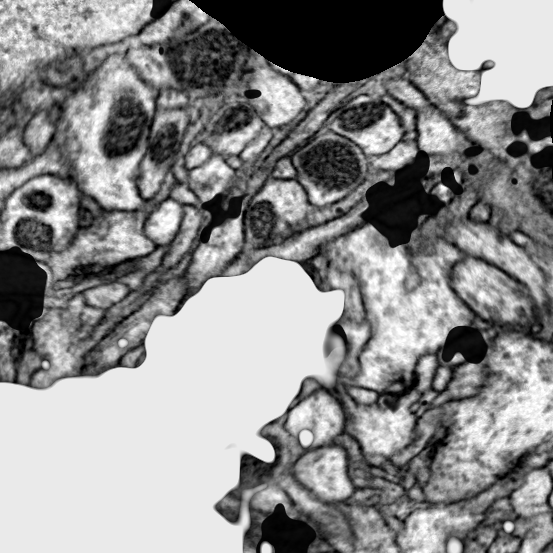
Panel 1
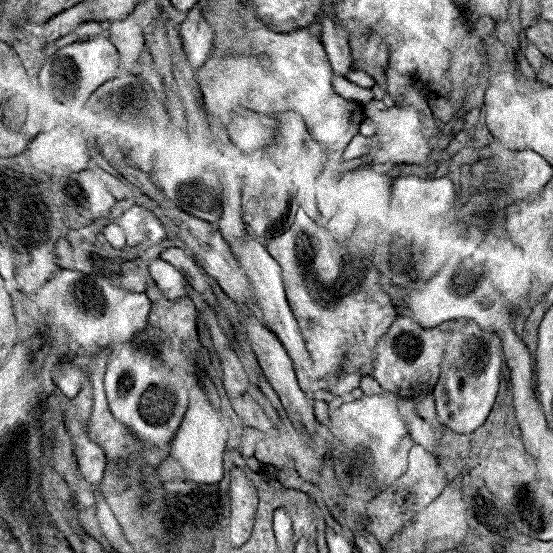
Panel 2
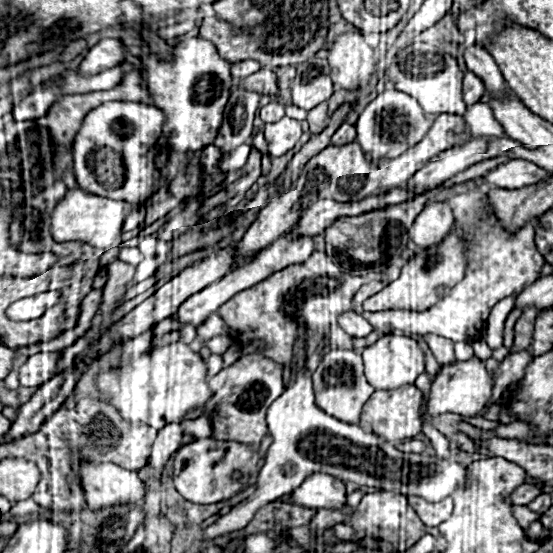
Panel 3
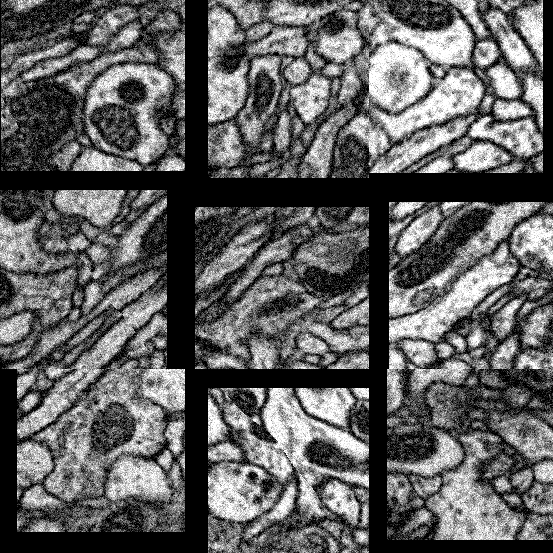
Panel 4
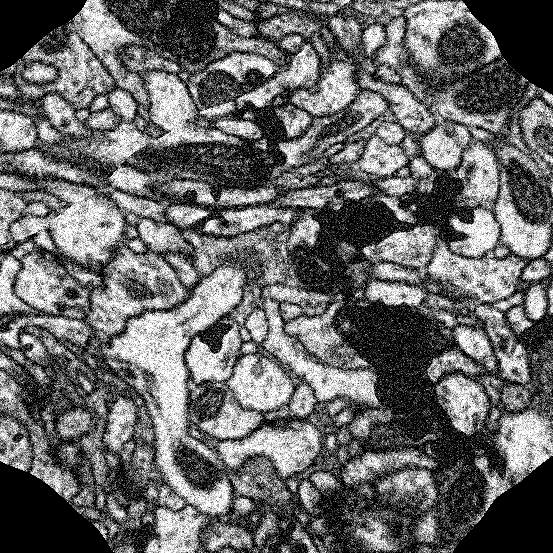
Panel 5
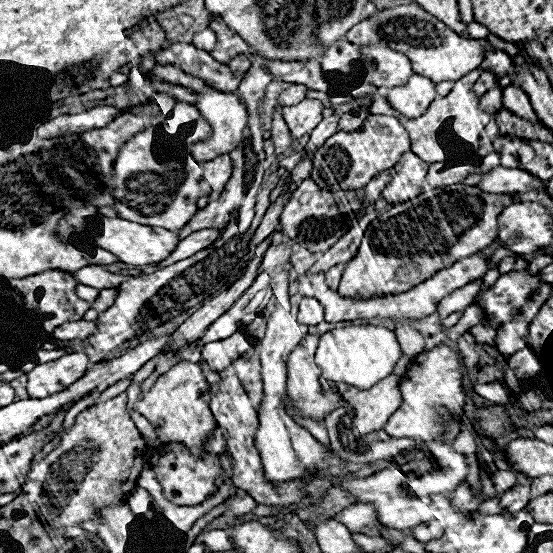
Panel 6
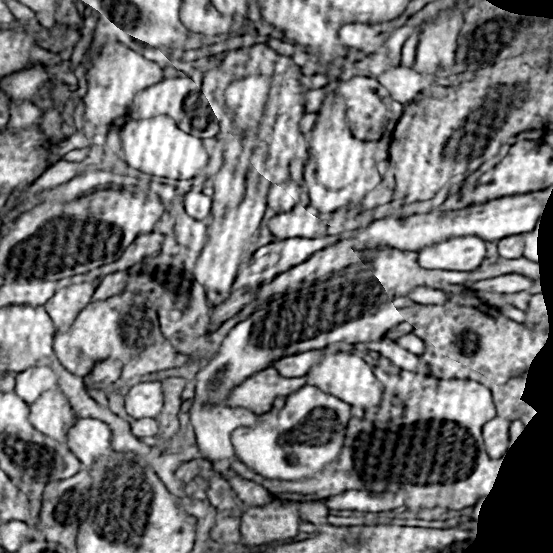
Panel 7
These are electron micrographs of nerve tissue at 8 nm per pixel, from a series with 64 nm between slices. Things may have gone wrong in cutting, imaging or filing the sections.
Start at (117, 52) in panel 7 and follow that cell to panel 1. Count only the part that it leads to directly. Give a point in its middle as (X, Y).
(383, 430)

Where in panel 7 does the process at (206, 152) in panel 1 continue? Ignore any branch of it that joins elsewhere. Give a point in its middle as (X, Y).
(145, 426)

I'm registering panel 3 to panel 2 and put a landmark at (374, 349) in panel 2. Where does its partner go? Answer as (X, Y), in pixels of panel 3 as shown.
(249, 361)

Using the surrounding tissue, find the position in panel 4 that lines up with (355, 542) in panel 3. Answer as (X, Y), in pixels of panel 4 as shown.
(364, 546)

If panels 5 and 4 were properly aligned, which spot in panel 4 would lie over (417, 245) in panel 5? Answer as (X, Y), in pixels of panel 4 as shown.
(372, 134)

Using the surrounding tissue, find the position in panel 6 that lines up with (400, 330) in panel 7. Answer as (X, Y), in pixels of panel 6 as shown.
(104, 300)

